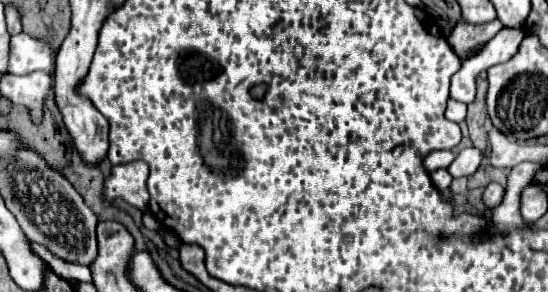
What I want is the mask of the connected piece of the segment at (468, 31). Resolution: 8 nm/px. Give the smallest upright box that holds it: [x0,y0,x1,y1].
[447,19,503,55]

